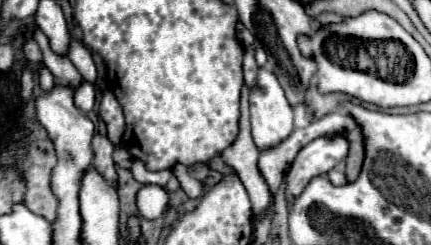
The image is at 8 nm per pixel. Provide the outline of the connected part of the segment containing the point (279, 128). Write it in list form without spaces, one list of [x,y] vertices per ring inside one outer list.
[[[259,71],[249,103],[253,141],[259,151],[279,145],[293,133],[293,109],[289,107],[283,87],[271,71]]]

